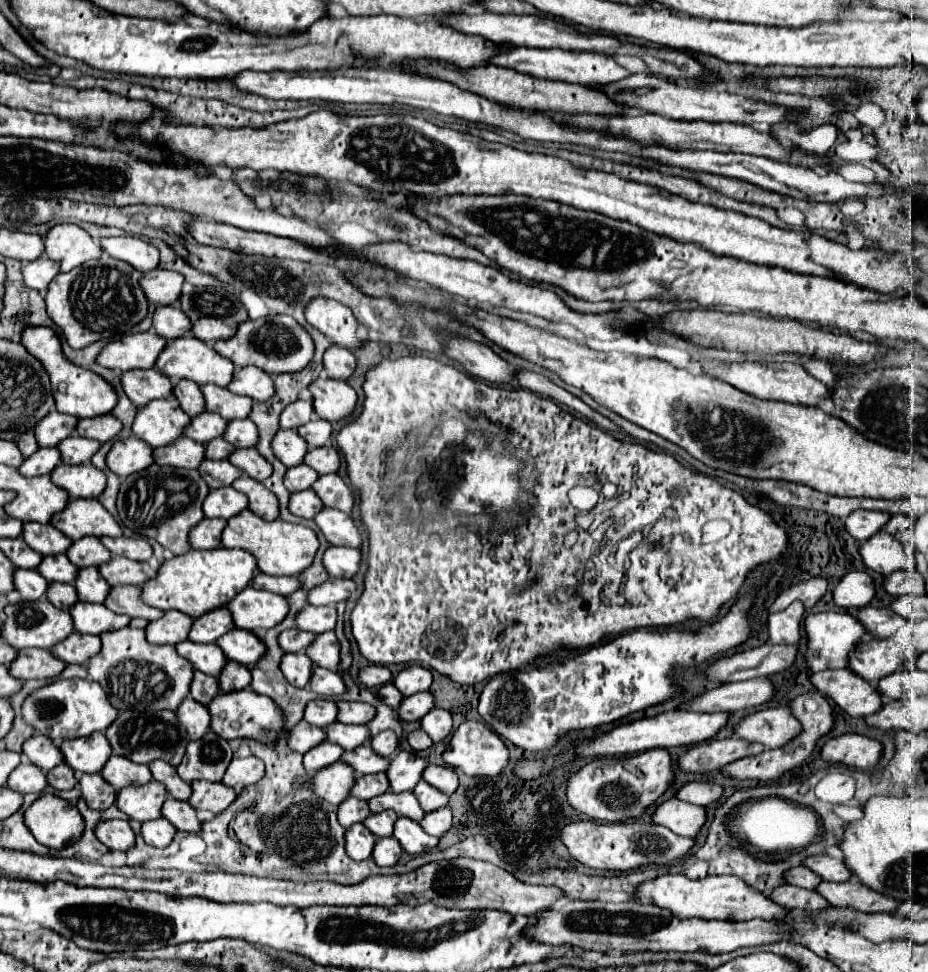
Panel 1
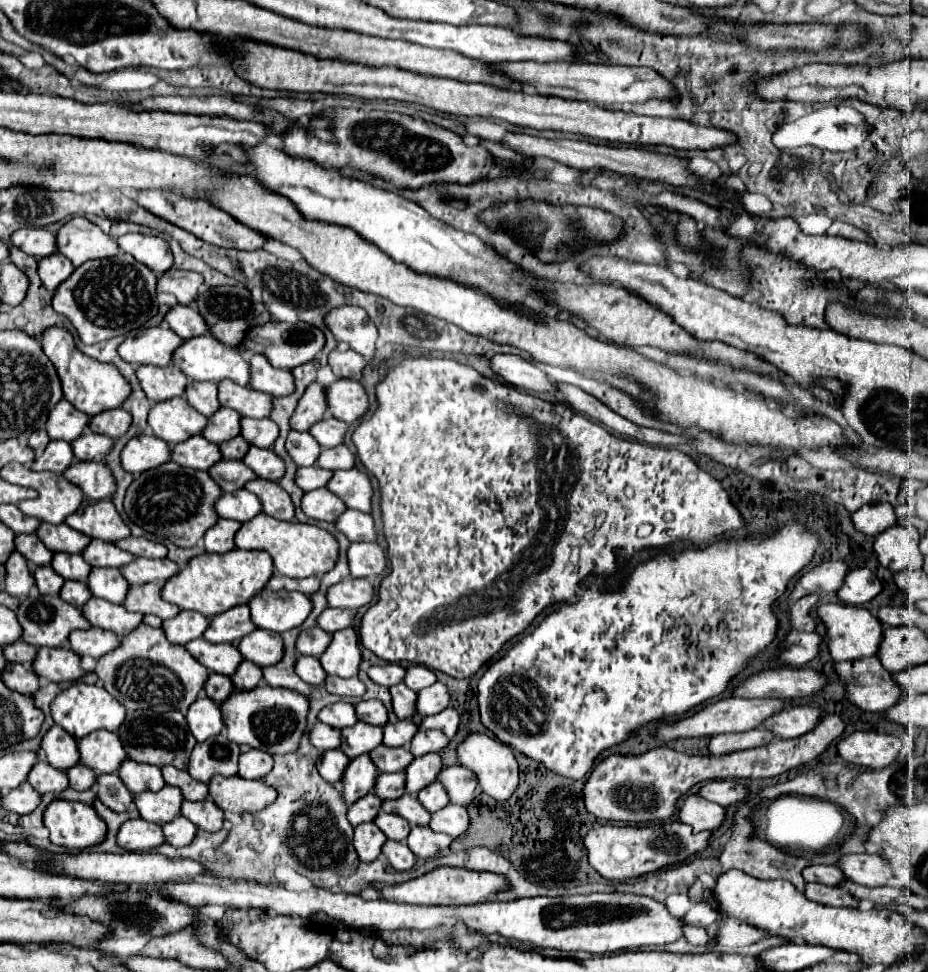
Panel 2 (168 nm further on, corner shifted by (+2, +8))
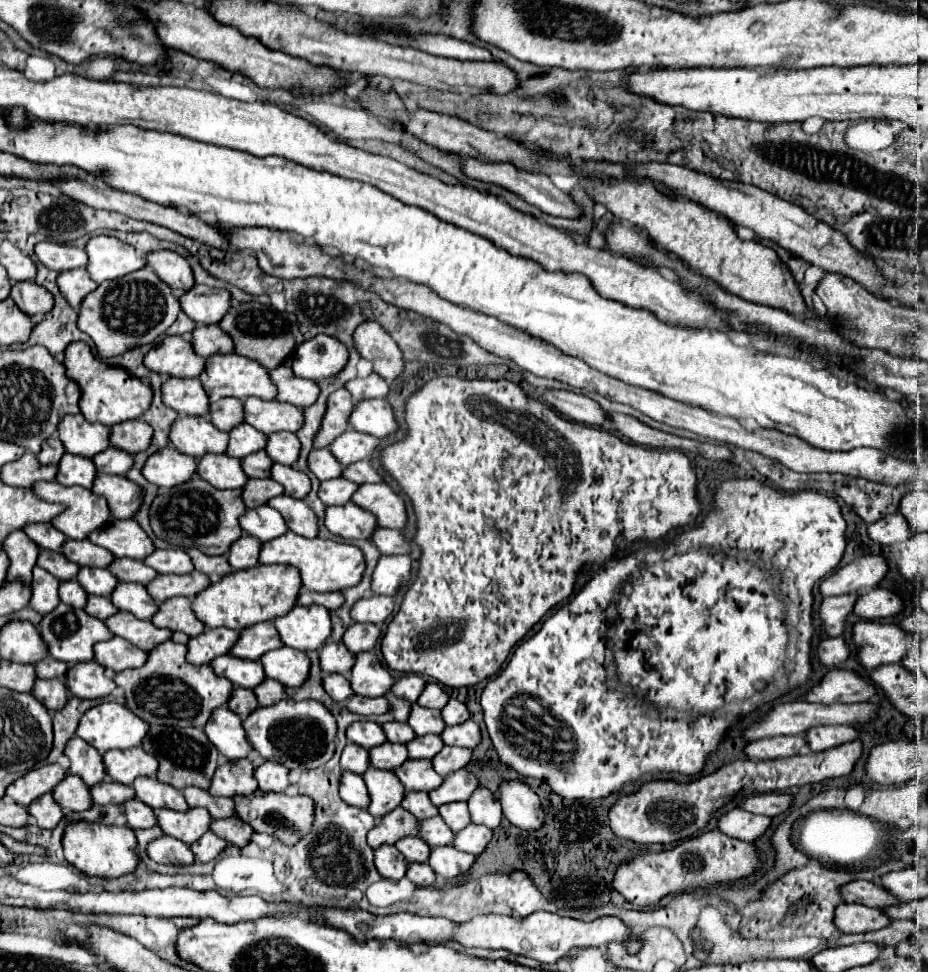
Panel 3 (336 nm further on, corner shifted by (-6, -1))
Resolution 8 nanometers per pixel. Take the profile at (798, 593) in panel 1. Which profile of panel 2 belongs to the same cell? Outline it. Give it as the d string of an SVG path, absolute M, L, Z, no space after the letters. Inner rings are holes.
M828 561L828 563L820 563L818 567L806 571L802 575L802 579L794 585L788 601L796 601L804 595L824 595L830 591L838 591L844 575L846 575L848 567L844 561Z

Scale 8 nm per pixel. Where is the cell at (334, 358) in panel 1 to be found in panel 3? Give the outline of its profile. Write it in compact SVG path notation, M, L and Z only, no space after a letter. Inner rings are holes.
M370 374L368 378L354 378L346 384L346 390L354 396L354 402L368 398L386 398L390 392L390 384L378 374Z

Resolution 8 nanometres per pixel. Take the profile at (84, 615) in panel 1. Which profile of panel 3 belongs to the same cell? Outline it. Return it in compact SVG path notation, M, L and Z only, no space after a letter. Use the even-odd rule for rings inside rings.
M118 612L112 618L108 618L106 626L120 638L126 638L134 646L138 646L144 652L150 652L158 644L172 638L172 632L166 628L156 628L150 620L138 620L130 612Z

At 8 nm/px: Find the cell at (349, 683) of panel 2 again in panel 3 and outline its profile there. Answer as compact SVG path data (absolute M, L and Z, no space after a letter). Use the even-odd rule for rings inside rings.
M352 696L350 700L346 700L346 706L350 712L360 716L374 716L390 710L390 702L386 698L364 698L364 696Z

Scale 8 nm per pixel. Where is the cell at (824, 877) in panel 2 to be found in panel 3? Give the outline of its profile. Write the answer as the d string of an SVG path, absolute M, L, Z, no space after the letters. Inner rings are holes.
M854 880L850 884L846 884L842 888L842 896L844 902L848 904L864 904L864 906L872 906L872 908L890 908L890 904L900 904L892 894L888 894L888 890L884 886L876 886L874 882L866 882L866 880Z

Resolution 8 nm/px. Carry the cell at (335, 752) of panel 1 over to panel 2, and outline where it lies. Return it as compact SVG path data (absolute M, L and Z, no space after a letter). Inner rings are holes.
M340 749L340 751L324 751L324 753L322 753L322 759L320 759L320 763L316 763L316 767L318 767L320 775L322 775L328 783L336 785L336 783L340 783L342 771L346 769L348 761L350 761L350 759L344 755L342 749Z

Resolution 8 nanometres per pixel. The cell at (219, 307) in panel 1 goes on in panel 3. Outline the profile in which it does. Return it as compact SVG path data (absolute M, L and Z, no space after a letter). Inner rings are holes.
M234 302L232 310L222 318L220 328L232 336L236 354L260 362L266 370L278 368L290 358L294 348L306 340L294 314L278 312L274 306L264 306L260 302Z

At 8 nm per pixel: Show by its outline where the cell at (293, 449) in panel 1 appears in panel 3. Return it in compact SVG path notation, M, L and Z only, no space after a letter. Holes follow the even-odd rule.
M312 450L308 456L308 466L310 470L320 478L320 480L332 480L340 478L344 468L342 464L332 456L330 450Z

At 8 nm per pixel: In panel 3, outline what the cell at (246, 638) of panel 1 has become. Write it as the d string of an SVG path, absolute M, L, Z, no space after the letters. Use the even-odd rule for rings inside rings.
M284 646L276 652L268 652L268 656L260 658L260 662L268 678L274 678L288 688L298 688L308 680L310 658L304 652L296 652L294 648Z

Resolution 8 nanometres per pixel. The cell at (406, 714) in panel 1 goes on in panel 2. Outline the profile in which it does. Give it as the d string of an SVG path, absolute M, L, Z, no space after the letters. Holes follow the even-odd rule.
M436 681L432 687L426 687L424 691L418 691L416 713L420 713L422 717L436 715L444 707L448 707L448 701L450 701L450 693L448 693L446 685Z

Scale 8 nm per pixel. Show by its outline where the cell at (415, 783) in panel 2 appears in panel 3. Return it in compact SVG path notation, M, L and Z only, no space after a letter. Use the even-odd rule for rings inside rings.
M458 770L458 772L446 776L444 784L440 788L430 792L430 800L436 806L450 804L450 802L466 802L478 786L480 786L478 778L472 772Z

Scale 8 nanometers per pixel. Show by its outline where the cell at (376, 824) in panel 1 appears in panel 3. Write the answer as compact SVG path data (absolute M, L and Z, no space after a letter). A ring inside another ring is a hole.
M402 838L396 842L396 848L404 852L408 862L428 862L430 846L424 844L424 840L420 838Z

